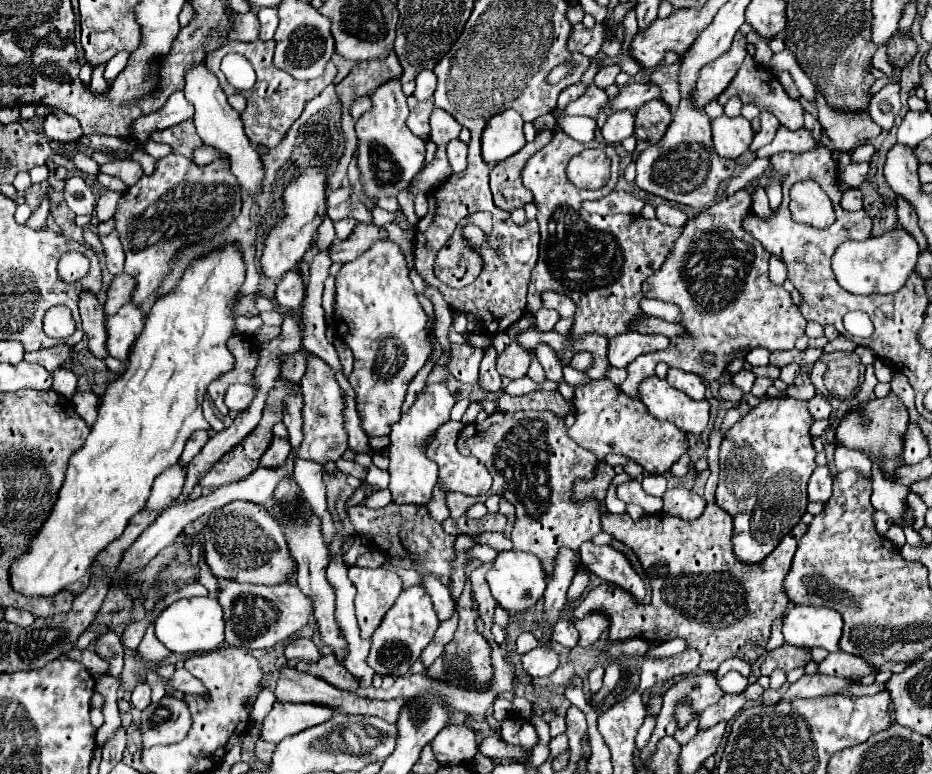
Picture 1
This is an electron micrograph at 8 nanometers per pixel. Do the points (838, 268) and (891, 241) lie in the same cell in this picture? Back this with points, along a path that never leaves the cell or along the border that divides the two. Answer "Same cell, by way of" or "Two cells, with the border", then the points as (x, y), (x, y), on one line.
Same cell, by way of (863, 248)

